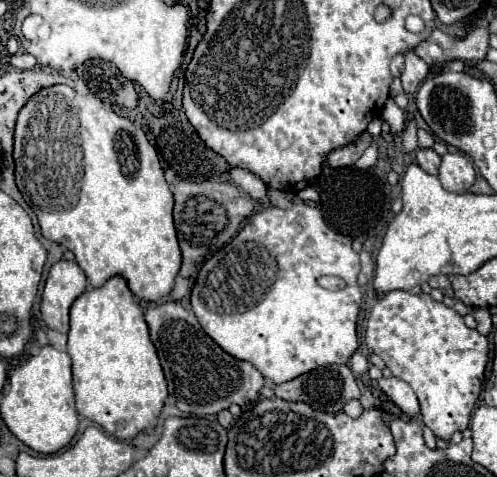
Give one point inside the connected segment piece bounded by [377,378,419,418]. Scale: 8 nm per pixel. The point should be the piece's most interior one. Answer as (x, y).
(400, 392)

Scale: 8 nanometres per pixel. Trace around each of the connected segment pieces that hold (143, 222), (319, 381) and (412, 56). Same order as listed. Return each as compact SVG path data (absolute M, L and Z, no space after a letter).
M55 84L51 88L41 88L39 92L35 92L35 96L31 96L31 100L27 100L27 104L19 110L19 116L17 116L17 122L15 122L13 158L15 158L17 188L23 194L25 202L31 202L31 208L37 214L37 220L39 220L39 226L41 226L41 234L47 240L53 240L53 242L65 246L67 250L71 250L75 254L75 260L83 268L91 286L95 286L95 288L103 286L105 280L109 280L115 274L121 274L127 280L131 292L145 302L157 302L159 298L165 298L171 292L173 280L175 280L179 266L181 266L181 250L179 250L179 242L177 242L177 234L175 234L175 226L173 226L174 199L169 184L165 182L159 156L157 156L155 148L149 144L149 140L147 140L147 136L145 136L145 132L139 124L131 122L129 118L117 114L111 108L105 108L105 104L93 94L81 96L67 84Z
M339 364L339 366L321 366L321 368L315 368L307 374L301 374L285 384L277 384L275 386L275 396L281 398L281 400L287 400L287 402L309 402L315 410L321 410L321 412L341 412L343 406L349 402L349 400L355 400L361 396L359 392L359 386L355 382L355 376L351 372L351 368L347 364Z
M413 50L405 52L405 70L401 74L401 82L405 92L417 92L419 84L427 78L429 66L425 64L425 60L421 60Z

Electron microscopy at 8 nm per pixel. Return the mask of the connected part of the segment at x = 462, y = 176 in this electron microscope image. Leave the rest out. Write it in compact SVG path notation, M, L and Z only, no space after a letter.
M445 154L441 158L441 168L439 168L439 180L443 188L455 194L467 192L473 182L475 182L475 168L473 162L465 154Z

